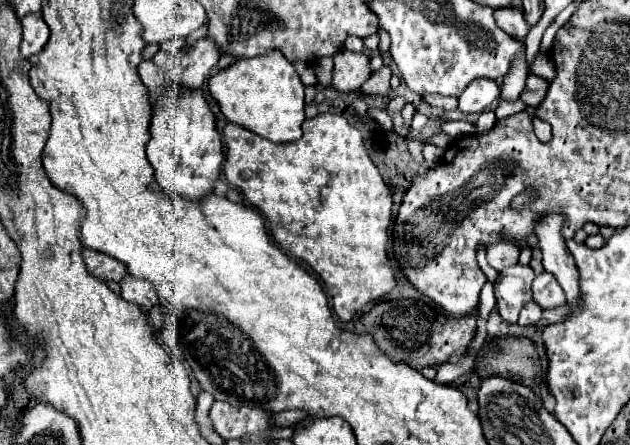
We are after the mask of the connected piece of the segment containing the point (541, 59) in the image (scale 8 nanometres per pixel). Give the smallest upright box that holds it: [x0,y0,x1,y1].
[532,52,556,82]

